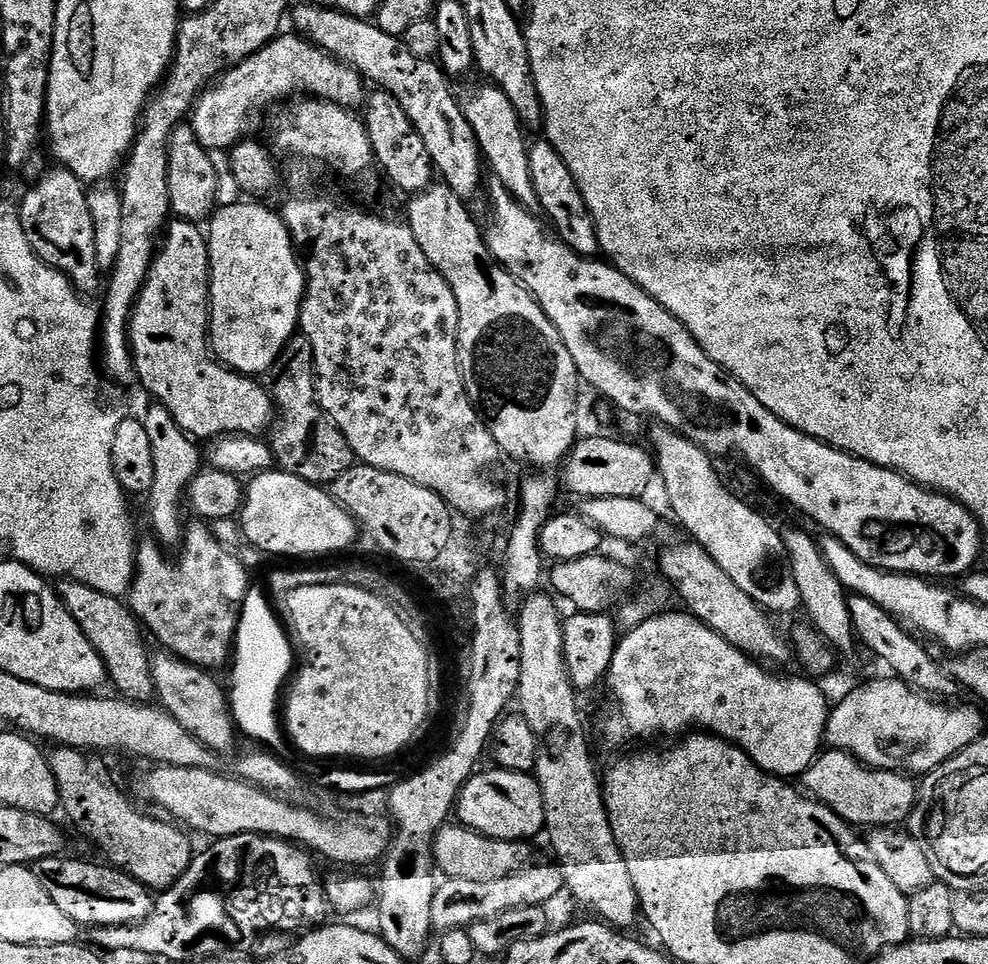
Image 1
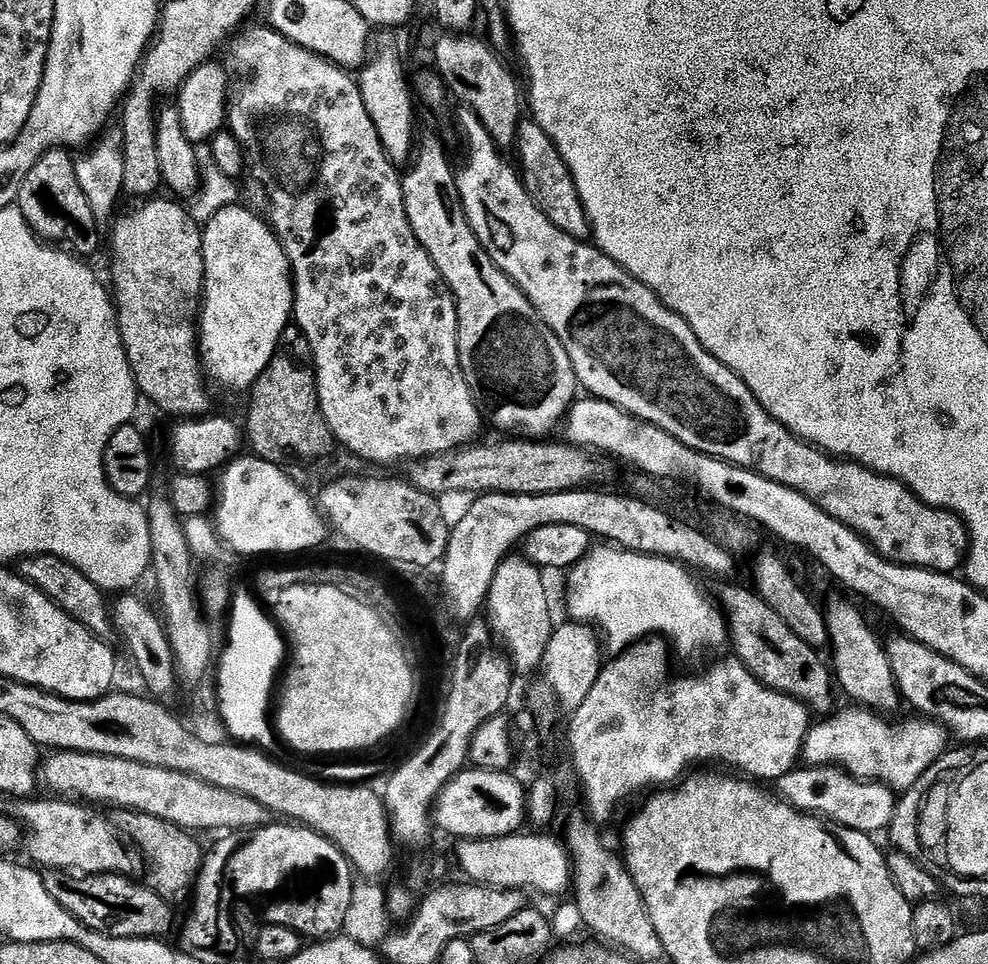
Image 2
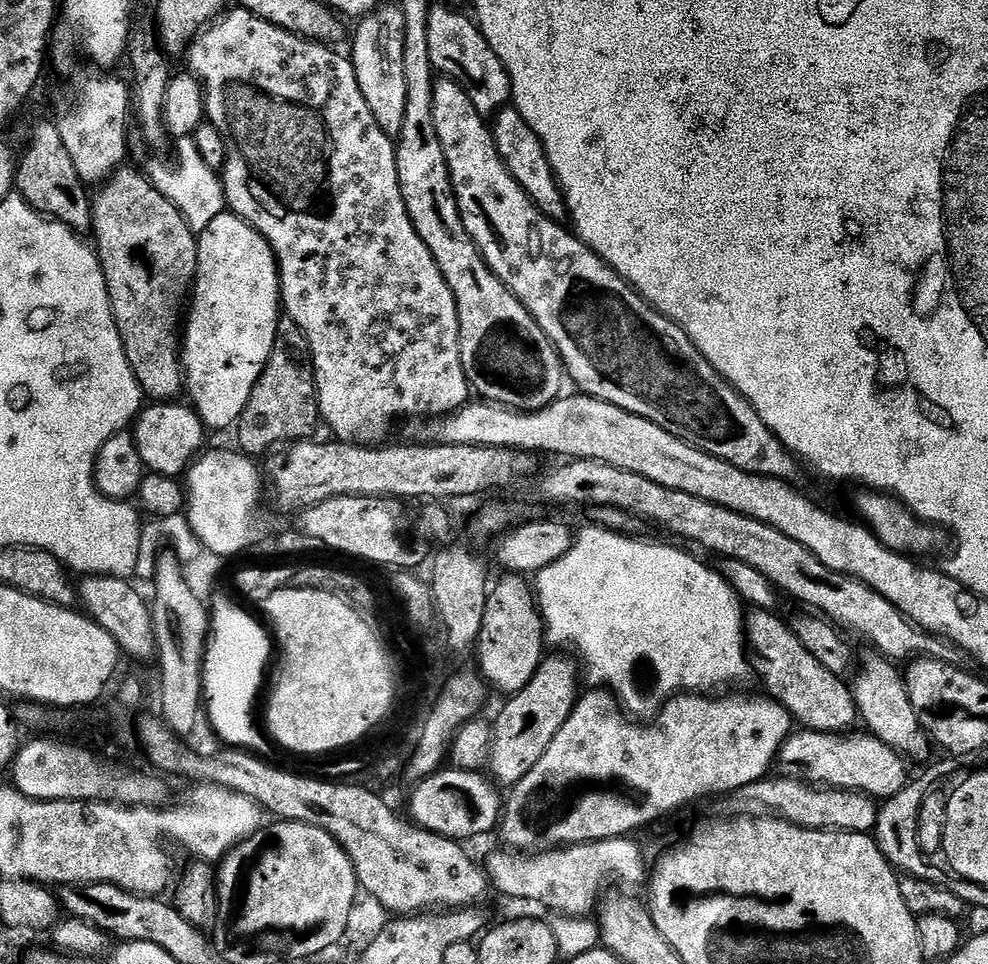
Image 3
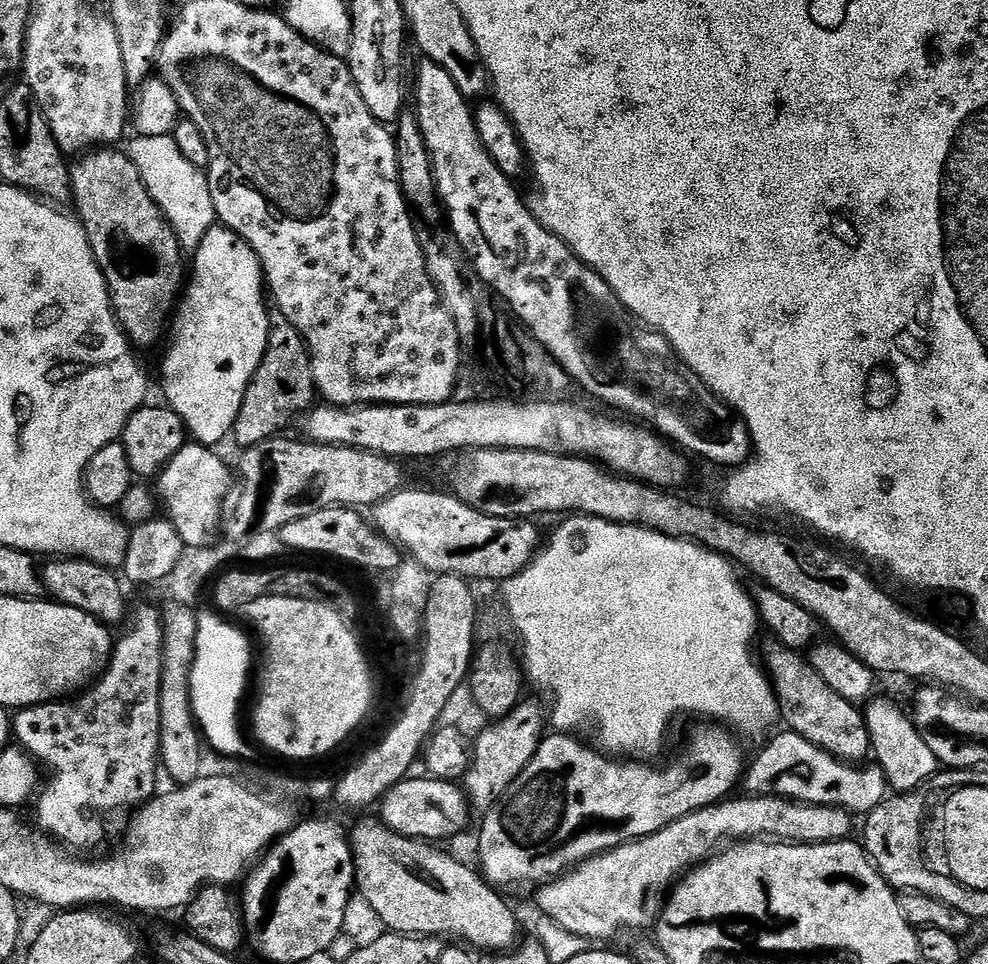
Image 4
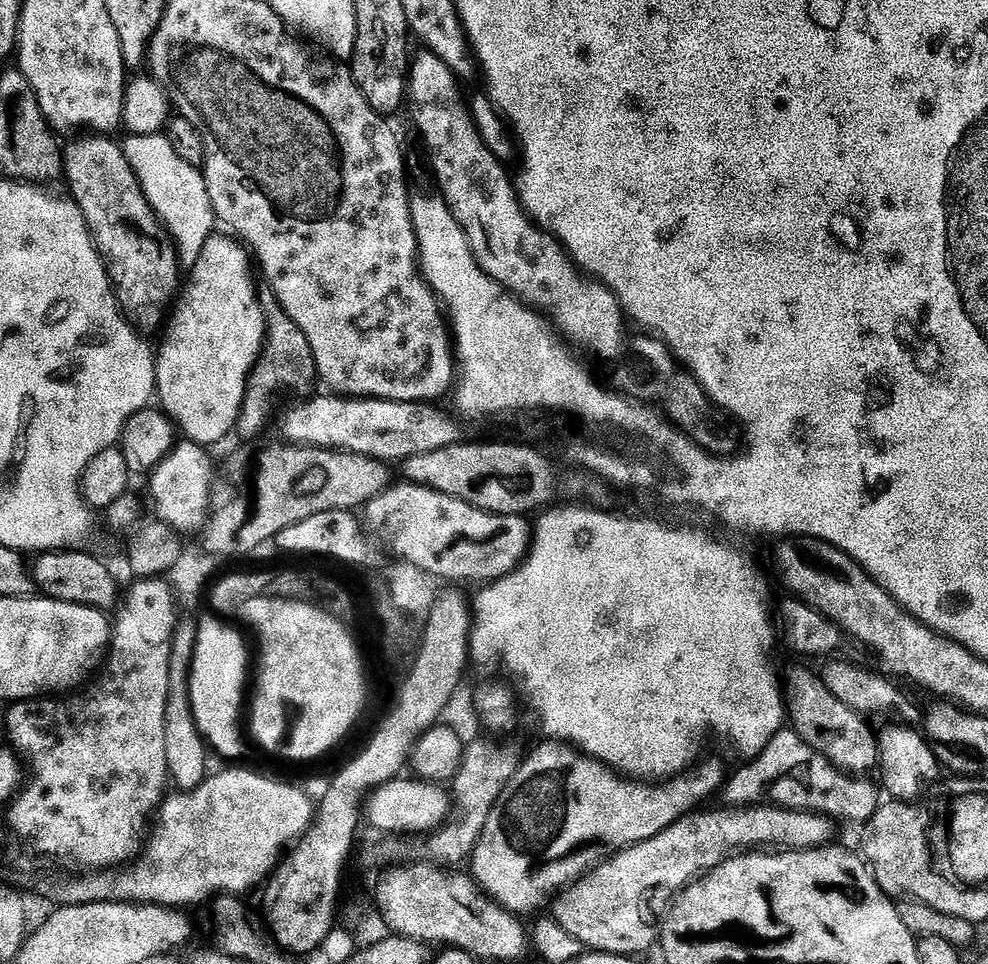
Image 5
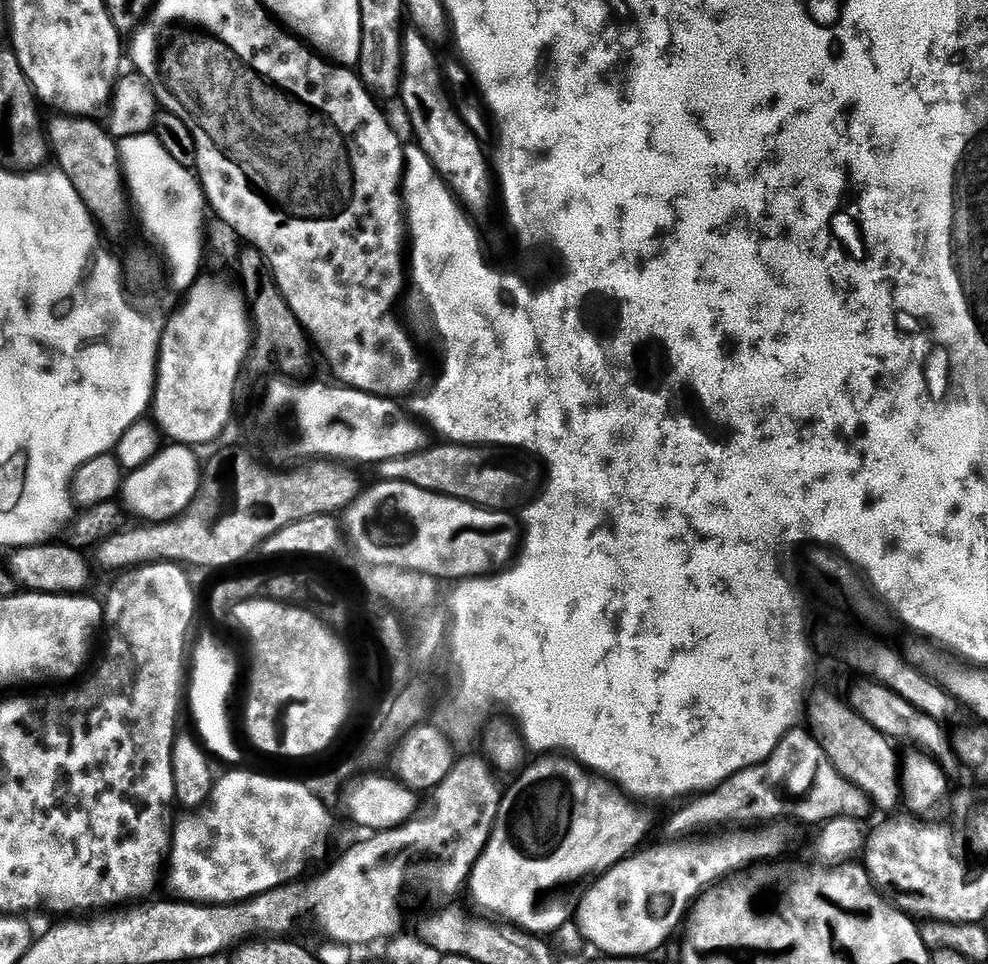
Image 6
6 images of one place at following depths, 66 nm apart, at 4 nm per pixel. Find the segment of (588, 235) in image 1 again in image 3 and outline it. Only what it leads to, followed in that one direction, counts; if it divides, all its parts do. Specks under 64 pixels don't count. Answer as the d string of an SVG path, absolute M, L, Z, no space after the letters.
M505 106L498 109L491 117L490 127L496 149L510 178L514 178L514 182L518 182L518 186L522 186L522 190L536 203L536 209L542 215L557 222L563 221L568 216L568 207L564 204L564 192L556 180L556 175L552 172L550 160L546 158L546 150L542 146L538 134L534 134L534 130L530 130L526 118L522 118L522 114L516 107Z

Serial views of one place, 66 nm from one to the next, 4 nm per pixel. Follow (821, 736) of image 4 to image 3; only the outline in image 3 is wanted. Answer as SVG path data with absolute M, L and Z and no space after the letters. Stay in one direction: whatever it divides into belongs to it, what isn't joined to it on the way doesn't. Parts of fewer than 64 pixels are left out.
M752 610L747 613L744 621L744 639L746 641L746 651L748 654L748 663L754 676L764 683L763 691L771 699L777 700L779 704L791 714L793 721L797 725L803 726L810 732L838 732L847 733L852 723L857 723L856 703L852 697L851 687L839 676L830 674L802 642L792 633L791 627L787 623L783 624L773 611L770 610Z

